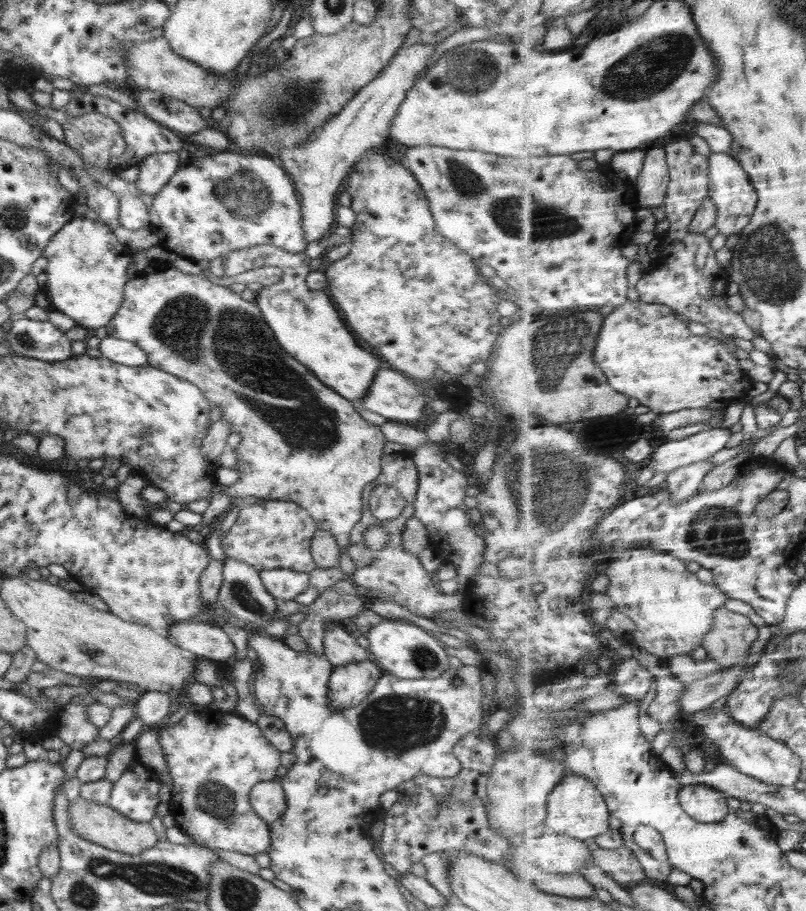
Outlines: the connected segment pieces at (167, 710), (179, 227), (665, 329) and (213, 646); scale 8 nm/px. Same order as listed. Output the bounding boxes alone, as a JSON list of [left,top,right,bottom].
[[134,691,174,727],[147,151,309,287],[595,299,755,415],[168,622,236,661]]

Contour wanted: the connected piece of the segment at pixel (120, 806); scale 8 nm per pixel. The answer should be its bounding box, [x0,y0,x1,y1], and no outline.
[107,758,159,823]

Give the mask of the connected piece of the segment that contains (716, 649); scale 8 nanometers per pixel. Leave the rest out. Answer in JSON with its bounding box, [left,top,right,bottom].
[703,605,758,668]

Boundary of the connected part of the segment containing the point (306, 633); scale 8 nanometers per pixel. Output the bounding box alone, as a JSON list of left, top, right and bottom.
[273,587,366,655]

